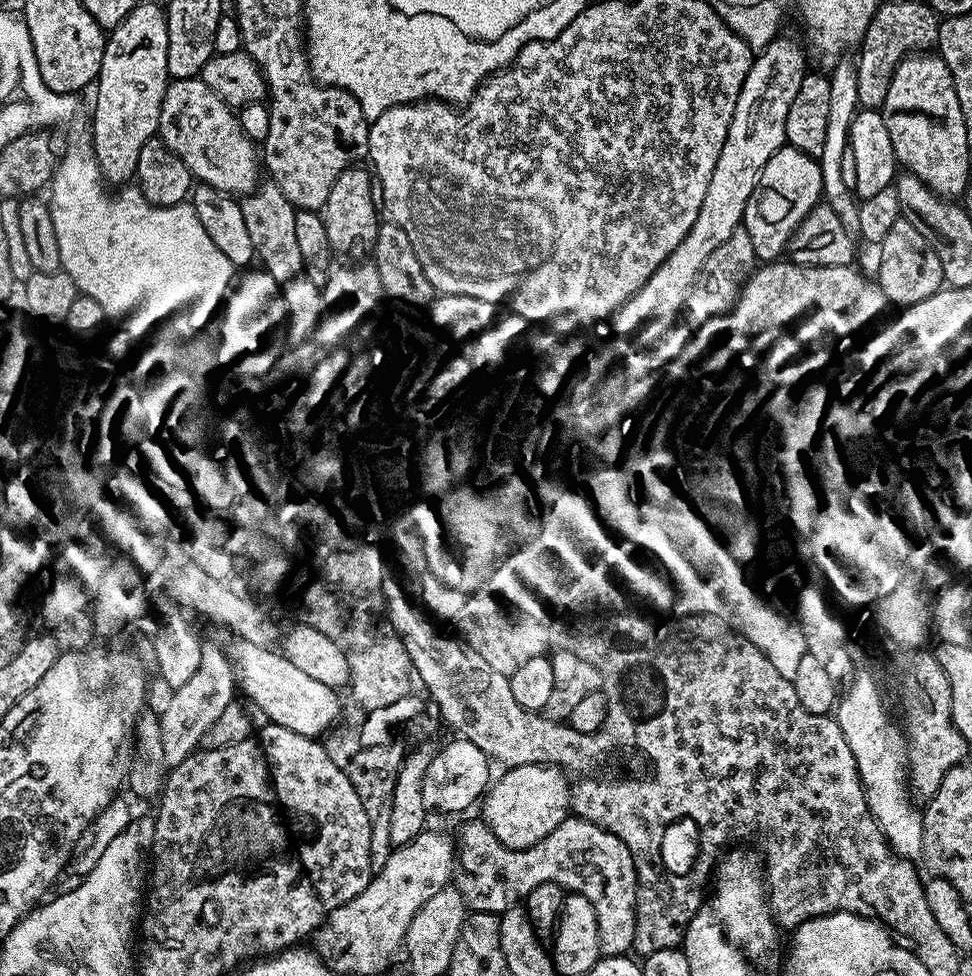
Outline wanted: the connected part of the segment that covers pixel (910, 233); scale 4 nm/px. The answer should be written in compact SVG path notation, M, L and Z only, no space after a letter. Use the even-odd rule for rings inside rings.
M903 218L894 222L890 234L886 234L886 238L878 245L878 252L880 265L874 276L884 291L884 296L893 305L917 304L945 287L942 262L938 262L938 254L934 254L930 242L926 242L926 238L922 238L922 234L918 234L918 230L914 230L914 226L910 226L910 222Z

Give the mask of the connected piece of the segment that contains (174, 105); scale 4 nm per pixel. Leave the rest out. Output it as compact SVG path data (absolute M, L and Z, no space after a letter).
M199 78L169 83L160 107L158 136L186 162L190 174L201 185L243 198L256 191L261 183L262 160L257 145L242 130L239 115Z

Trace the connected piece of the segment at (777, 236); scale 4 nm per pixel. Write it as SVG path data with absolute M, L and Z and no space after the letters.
M787 146L772 155L758 178L742 221L746 234L750 234L750 242L754 242L757 261L776 262L785 255L789 238L813 206L821 203L823 194L822 170L817 157Z

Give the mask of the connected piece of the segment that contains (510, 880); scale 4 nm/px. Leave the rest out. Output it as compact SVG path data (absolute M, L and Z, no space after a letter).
M569 815L568 819L556 827L542 842L529 848L507 848L494 838L494 830L485 824L483 819L472 820L460 832L456 850L456 867L454 869L454 887L462 894L464 904L472 912L505 912L507 908L517 907L534 886L542 886L542 882L554 882L569 893L585 896L594 906L598 914L598 934L600 935L600 951L604 956L622 956L632 952L634 942L634 926L636 925L636 867L634 858L622 842L614 834L594 826L594 822L586 822L580 816Z

